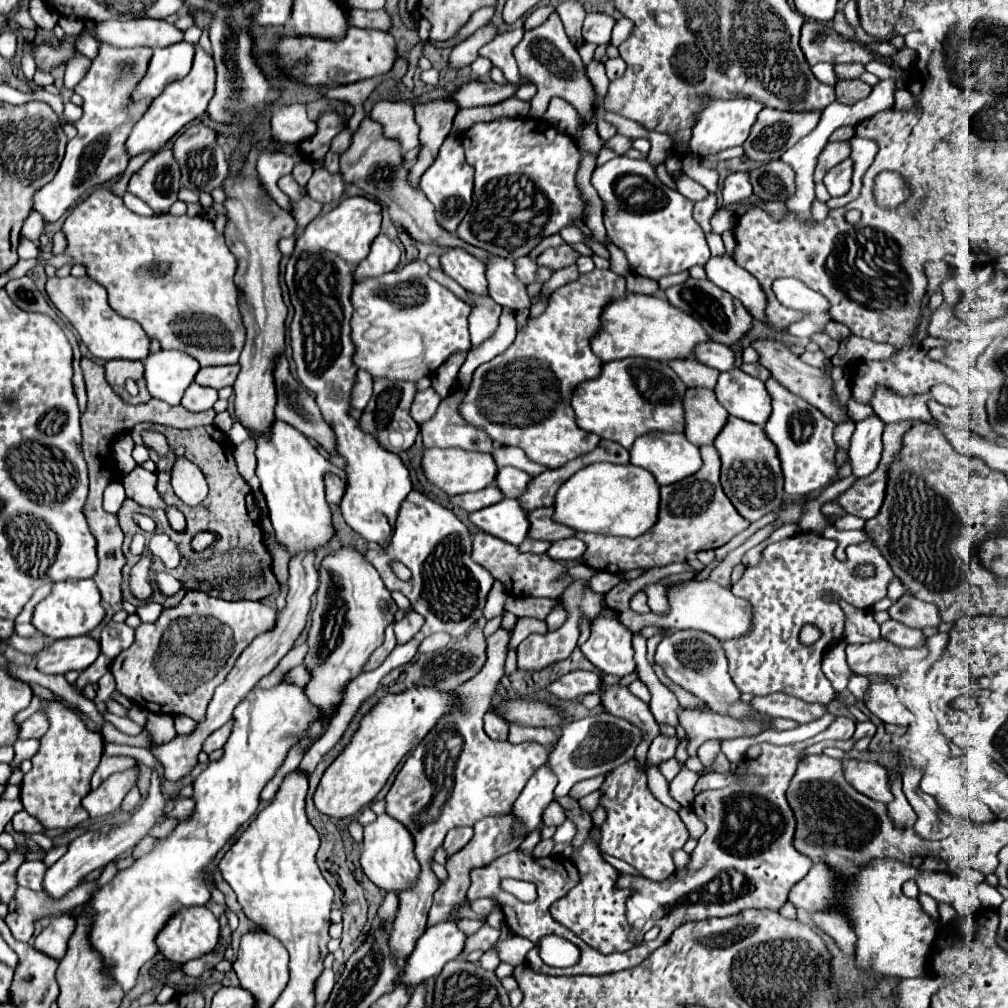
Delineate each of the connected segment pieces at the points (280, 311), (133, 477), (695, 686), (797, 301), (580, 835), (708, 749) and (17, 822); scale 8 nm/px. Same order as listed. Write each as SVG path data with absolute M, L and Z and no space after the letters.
M235 161L229 167L229 175L223 183L229 199L225 201L225 207L229 211L229 223L225 229L225 241L229 245L229 249L239 257L239 267L237 267L237 275L235 275L235 285L239 289L239 309L243 315L243 325L247 329L247 341L245 347L241 351L239 357L239 365L241 371L233 383L233 417L237 423L241 423L245 427L245 431L249 433L251 439L261 437L263 433L267 435L271 431L271 421L275 421L273 417L273 409L275 409L275 383L273 383L273 361L279 353L283 353L283 341L285 341L285 317L287 317L287 307L283 303L281 297L281 287L279 287L279 259L281 259L281 251L277 247L277 241L281 237L289 237L295 233L297 229L297 221L283 209L279 209L275 205L275 201L265 199L259 187L259 181L239 181L239 183L231 183L229 179L241 169L243 161Z
M133 469L127 477L123 477L123 487L128 498L142 507L161 509L165 503L161 501L155 483L157 483L157 475L145 469Z
M695 629L675 631L673 637L665 637L657 645L655 661L657 661L657 665L663 667L665 675L673 683L677 683L685 691L689 691L689 693L697 695L699 699L703 699L705 703L709 703L709 707L715 713L731 715L731 717L735 717L739 721L743 721L743 719L759 721L763 725L763 729L771 729L773 717L757 713L751 705L741 701L741 691L737 689L731 675L727 673L727 659L725 659L725 653L723 653L721 645L719 645L719 639L715 639L715 637L711 637L711 635L703 633L703 631L695 631Z
M777 279L773 283L773 293L777 295L781 305L793 307L793 309L799 309L799 311L805 313L805 317L801 321L787 327L787 331L791 335L809 337L809 335L821 331L821 327L829 321L827 299L819 297L819 293L807 289L801 281L797 281L797 279Z
M569 809L569 811L567 811L567 817L577 825L577 835L575 835L575 839L573 839L571 845L573 845L573 847L579 847L579 845L585 841L587 833L591 831L591 827L593 827L591 815L585 813L583 809Z
M707 741L707 743L703 743L701 747L699 747L699 751L697 751L697 755L699 755L699 759L701 759L701 763L703 763L703 773L701 775L707 775L707 773L713 773L713 761L715 761L715 757L719 755L719 741Z
M27 811L17 813L11 823L13 823L13 829L15 829L15 831L21 831L21 833L45 833L45 831L47 831L47 829L45 829L33 815L29 815Z

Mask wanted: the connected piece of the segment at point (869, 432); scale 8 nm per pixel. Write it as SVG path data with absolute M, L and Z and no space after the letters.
M869 417L861 423L857 423L853 437L851 437L851 447L849 447L849 457L851 457L851 469L855 479L869 477L879 461L881 461L881 433L883 433L883 421L879 417Z

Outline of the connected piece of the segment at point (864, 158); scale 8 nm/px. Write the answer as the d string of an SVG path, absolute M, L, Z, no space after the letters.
M853 137L847 143L851 145L851 159L853 159L853 187L851 187L851 191L847 195L831 199L827 203L829 209L845 207L847 203L851 203L853 199L859 197L859 193L861 193L861 179L865 175L865 165L873 163L873 145L875 145L875 141Z

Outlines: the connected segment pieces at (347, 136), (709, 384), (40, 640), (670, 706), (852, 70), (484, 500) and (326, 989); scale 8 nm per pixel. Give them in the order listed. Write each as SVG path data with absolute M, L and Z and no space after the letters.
M348 128L342 130L333 138L330 151L339 155L343 154L345 151L347 151L347 149L349 149L349 145L351 145L351 137L352 134Z
M689 357L689 359L673 359L673 361L667 361L667 363L679 375L679 379L687 387L707 387L707 389L713 389L715 381L719 377L719 371L699 363L693 357Z
M17 634L12 635L5 643L29 655L35 655L45 647L46 639L43 635L34 638L23 638Z
M633 633L633 649L635 649L635 663L637 663L637 671L641 681L649 687L651 691L651 713L655 715L655 719L659 723L667 723L667 725L677 725L677 715L679 715L679 701L677 697L657 679L653 667L647 663L645 659L645 645L647 639L643 639L643 635Z
M835 65L837 79L857 79L865 71L865 65Z
M487 485L487 487L481 489L481 491L461 493L461 495L451 497L451 503L471 513L471 511L479 511L479 509L483 509L483 507L495 505L495 503L501 501L501 499L503 499L503 495L499 493L499 489L495 489L495 485Z
M325 969L323 971L323 977L319 977L319 981L315 983L315 991L317 991L317 1003L319 1007L323 1007L327 1003L327 997L331 995L333 991L333 985L335 985L335 973L331 969Z

